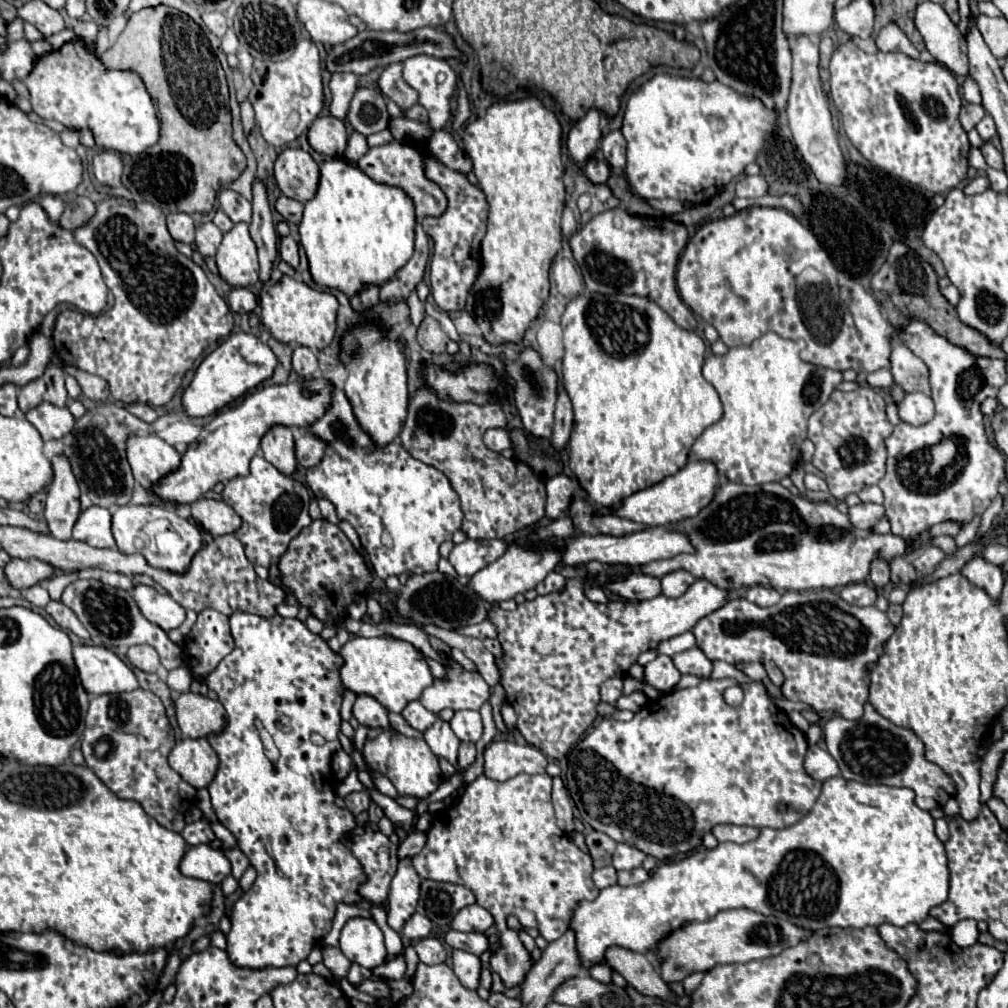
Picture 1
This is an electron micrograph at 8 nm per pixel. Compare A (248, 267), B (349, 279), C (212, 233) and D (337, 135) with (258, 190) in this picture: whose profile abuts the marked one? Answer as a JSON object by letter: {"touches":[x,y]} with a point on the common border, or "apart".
{"A":{"touches":[256,252]},"B":"apart","C":"apart","D":"apart"}

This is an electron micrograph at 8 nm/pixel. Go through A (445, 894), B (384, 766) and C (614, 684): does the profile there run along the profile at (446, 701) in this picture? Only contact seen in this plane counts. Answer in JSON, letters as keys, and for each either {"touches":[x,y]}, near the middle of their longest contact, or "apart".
{"A":"apart","B":"apart","C":"apart"}

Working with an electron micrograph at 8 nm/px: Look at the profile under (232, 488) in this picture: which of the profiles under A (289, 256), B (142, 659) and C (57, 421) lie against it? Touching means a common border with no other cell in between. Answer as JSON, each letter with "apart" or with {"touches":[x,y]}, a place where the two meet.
{"A":"apart","B":"apart","C":"apart"}

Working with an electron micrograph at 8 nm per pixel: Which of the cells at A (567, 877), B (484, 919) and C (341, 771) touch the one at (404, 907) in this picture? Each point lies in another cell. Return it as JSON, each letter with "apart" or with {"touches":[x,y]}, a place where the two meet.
{"A":{"touches":[415,868]},"B":"apart","C":"apart"}

